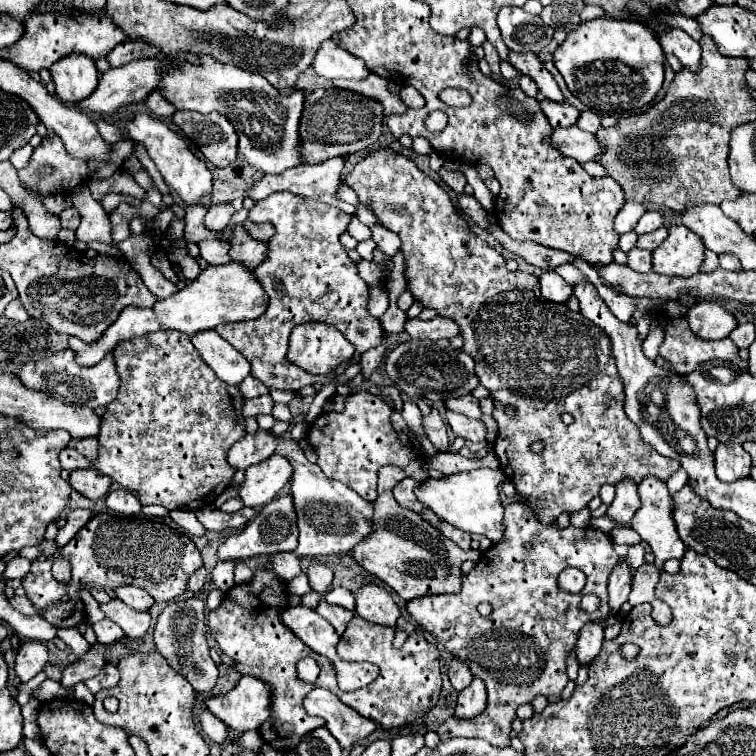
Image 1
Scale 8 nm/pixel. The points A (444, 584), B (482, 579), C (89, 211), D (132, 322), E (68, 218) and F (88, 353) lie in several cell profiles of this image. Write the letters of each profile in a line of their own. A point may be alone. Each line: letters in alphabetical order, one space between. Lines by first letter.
A
B
C
D F
E

